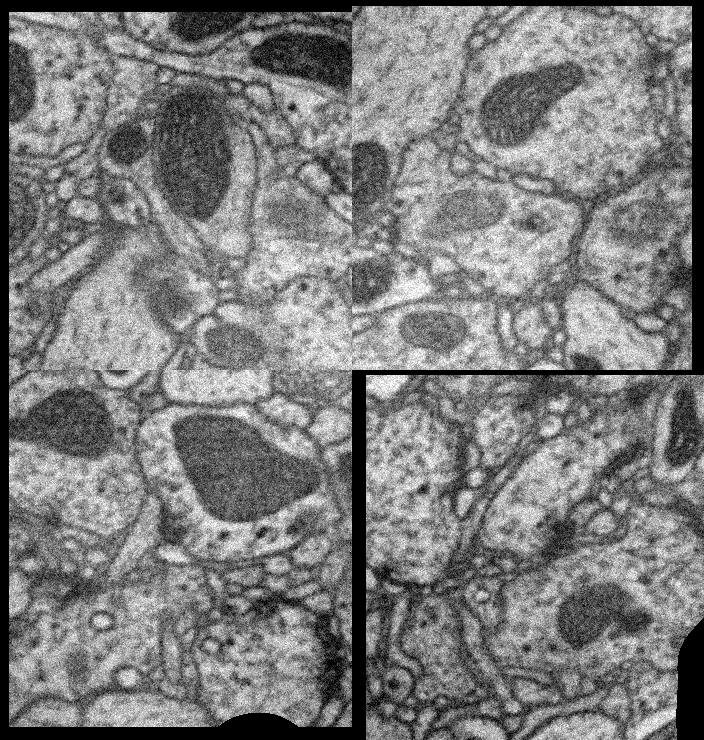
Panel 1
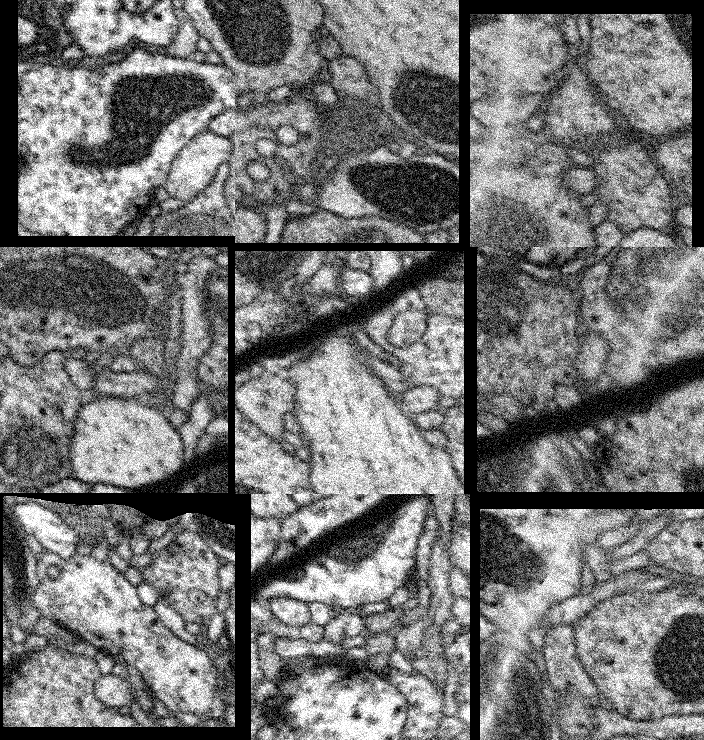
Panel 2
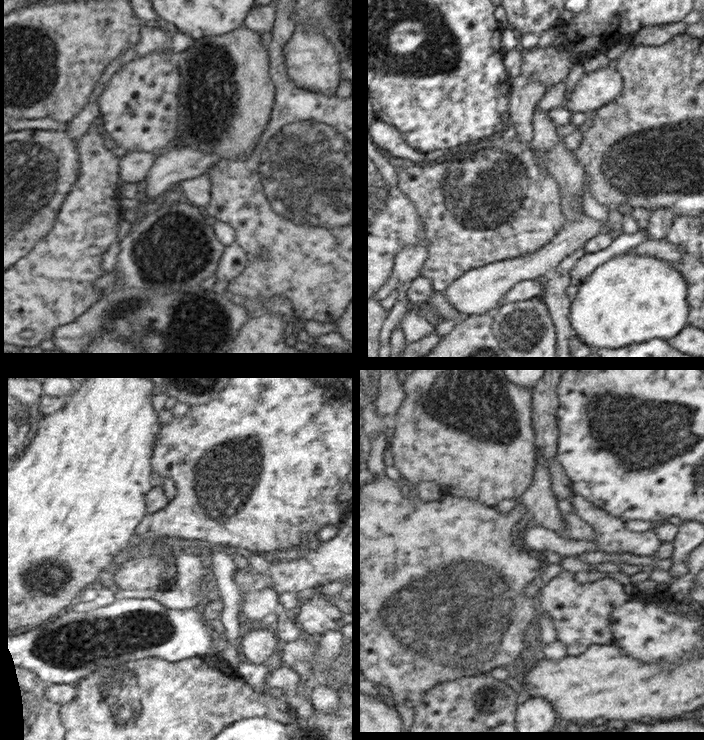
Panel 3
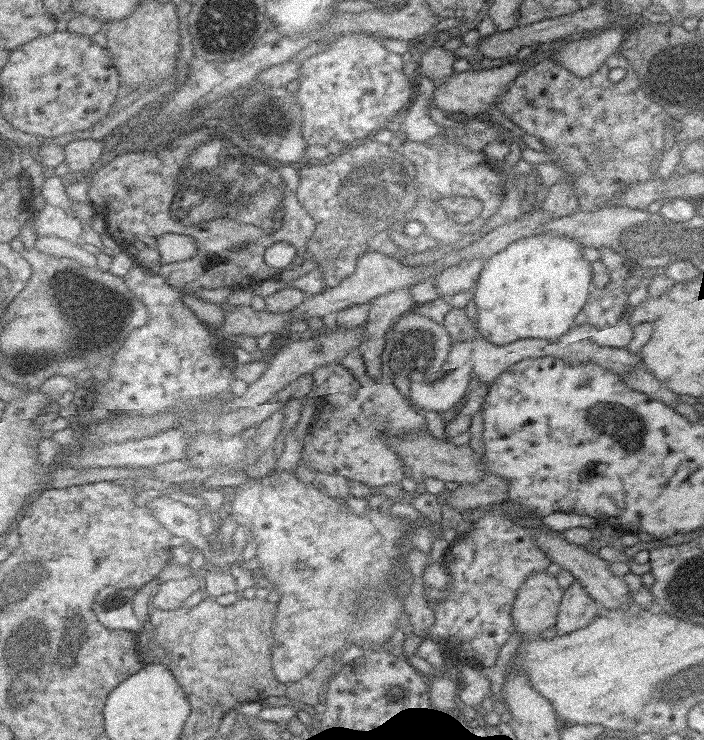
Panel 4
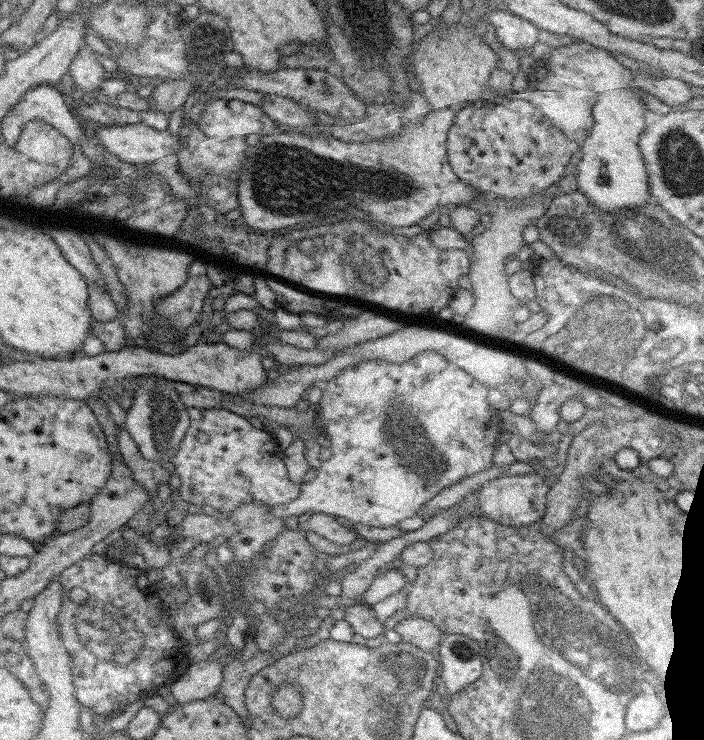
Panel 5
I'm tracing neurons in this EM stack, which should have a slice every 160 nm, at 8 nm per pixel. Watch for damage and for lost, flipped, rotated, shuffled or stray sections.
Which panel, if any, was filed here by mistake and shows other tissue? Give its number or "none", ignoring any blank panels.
none

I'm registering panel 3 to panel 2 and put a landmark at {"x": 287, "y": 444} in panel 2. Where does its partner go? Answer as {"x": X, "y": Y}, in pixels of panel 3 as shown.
{"x": 190, "y": 392}

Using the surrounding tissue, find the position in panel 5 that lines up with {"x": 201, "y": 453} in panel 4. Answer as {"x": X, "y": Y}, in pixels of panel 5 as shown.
{"x": 393, "y": 493}

